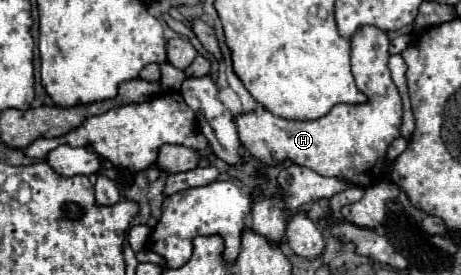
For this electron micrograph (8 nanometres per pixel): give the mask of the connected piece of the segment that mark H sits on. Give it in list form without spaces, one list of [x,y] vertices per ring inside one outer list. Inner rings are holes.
[[[362,26],[350,36],[352,44],[352,74],[356,86],[366,94],[364,104],[336,104],[318,120],[286,120],[268,110],[244,112],[234,118],[240,142],[250,156],[262,164],[292,160],[298,166],[312,168],[322,176],[344,180],[362,190],[372,188],[386,176],[386,150],[400,138],[402,100],[390,78],[388,46],[390,38],[376,26]]]

